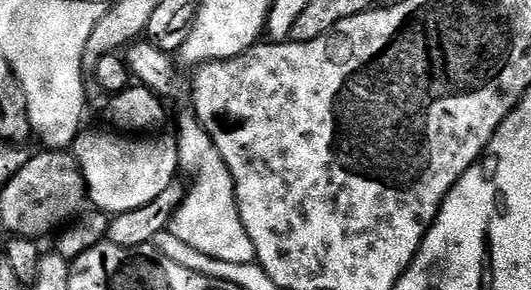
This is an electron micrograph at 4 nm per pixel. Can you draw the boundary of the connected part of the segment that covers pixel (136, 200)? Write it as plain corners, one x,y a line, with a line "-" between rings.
81,129
70,147
72,155
76,157
82,168
86,194
95,209
109,216
115,216
122,212
130,212
134,208
142,208
146,204
150,204
150,200
154,200
154,196
162,196
162,192
166,192
166,188
171,182
177,181
180,161
175,137
125,136
119,132
104,130

